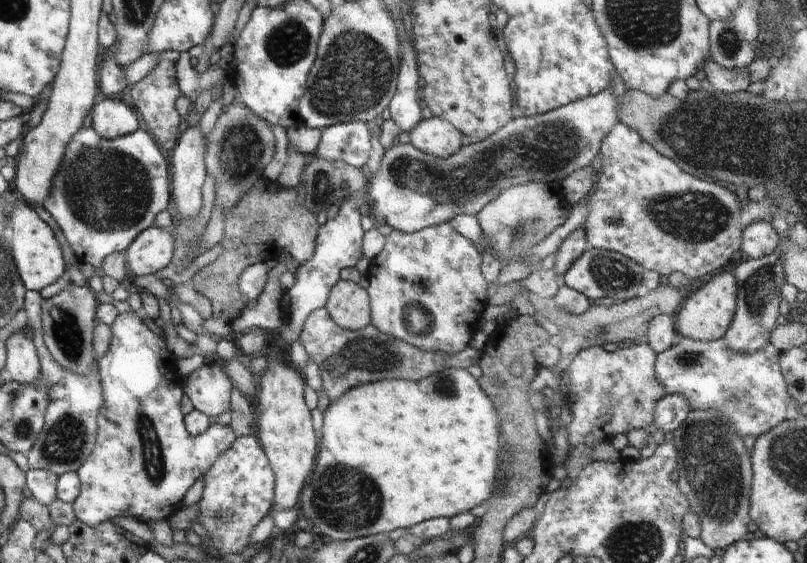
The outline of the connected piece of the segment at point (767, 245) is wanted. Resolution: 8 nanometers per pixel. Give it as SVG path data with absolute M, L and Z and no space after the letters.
M756 220L744 228L743 247L739 251L741 255L757 259L772 254L778 248L781 239L770 223L766 220Z

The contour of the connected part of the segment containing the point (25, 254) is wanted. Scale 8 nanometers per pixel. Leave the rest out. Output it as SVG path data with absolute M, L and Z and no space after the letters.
M28 201L18 202L16 208L14 208L14 214L16 214L14 217L15 230L11 234L10 241L16 262L28 290L40 292L66 274L68 266L66 266L64 250L58 242L58 236L56 236L54 228L40 218L40 214L31 204L28 204Z

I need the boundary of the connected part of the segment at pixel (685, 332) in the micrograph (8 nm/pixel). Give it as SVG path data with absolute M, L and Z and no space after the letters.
M731 268L718 270L710 280L704 282L683 300L683 304L674 316L677 332L690 340L722 339L727 334L738 307L738 288L738 281Z

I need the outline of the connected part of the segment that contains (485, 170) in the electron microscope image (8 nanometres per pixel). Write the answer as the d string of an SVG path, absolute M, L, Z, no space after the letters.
M607 88L598 94L580 98L538 116L524 115L513 118L486 139L460 146L461 150L446 159L423 153L411 143L392 145L391 148L384 150L380 166L370 180L373 196L368 194L368 203L374 221L377 225L388 224L402 234L414 234L429 226L450 222L454 216L462 214L477 216L487 204L496 200L496 196L502 190L508 190L512 186L530 183L549 184L590 166L602 150L603 140L607 138L612 128L620 123L619 114L622 108L620 95L621 92L616 88Z

